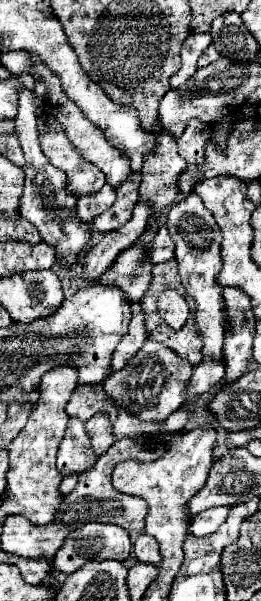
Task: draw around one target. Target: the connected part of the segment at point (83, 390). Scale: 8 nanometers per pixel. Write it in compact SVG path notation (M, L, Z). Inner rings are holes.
M100 384L96 386L78 386L68 404L66 404L66 414L70 418L80 418L80 420L88 420L92 418L96 412L108 412L110 420L116 420L116 408L106 400L106 392L102 390Z

